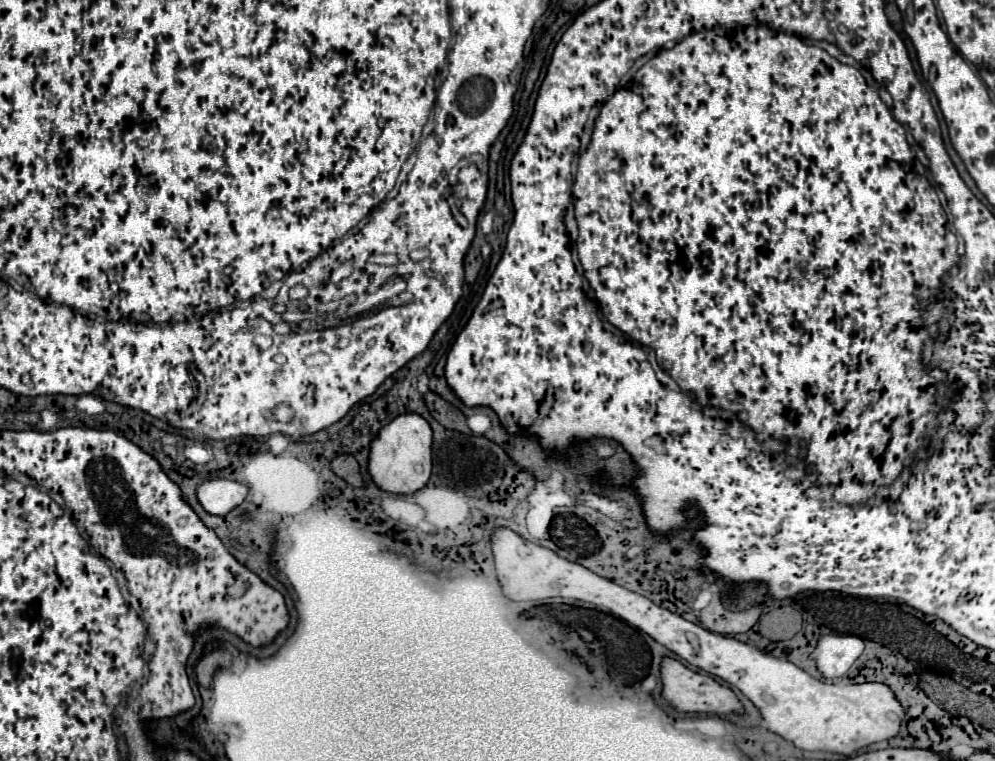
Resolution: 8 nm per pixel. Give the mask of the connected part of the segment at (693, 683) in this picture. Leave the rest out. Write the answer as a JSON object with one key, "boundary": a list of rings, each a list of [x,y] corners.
{"boundary":[[[663,659],[661,663],[661,679],[663,679],[663,697],[681,713],[709,713],[709,715],[727,715],[727,713],[741,713],[743,705],[735,697],[735,693],[719,685],[713,677],[695,673],[687,669],[683,663],[675,659]]]}

